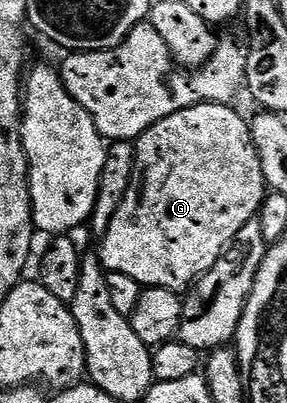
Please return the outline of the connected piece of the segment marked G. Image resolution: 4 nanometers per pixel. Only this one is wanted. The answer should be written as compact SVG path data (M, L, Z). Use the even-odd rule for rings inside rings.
M202 102L196 106L185 108L173 116L165 116L165 120L153 124L140 138L134 139L133 145L135 167L127 189L125 212L113 215L107 229L102 231L103 243L100 244L99 251L97 251L99 263L103 265L104 271L125 272L125 276L133 276L133 280L137 280L139 285L144 288L160 286L176 292L186 291L195 279L201 277L209 268L213 268L213 264L217 264L217 260L223 256L223 251L235 241L237 232L241 232L241 228L245 228L245 224L258 215L259 207L263 205L263 199L268 193L269 187L263 175L259 153L251 139L248 119L239 114L234 105L221 102Z

